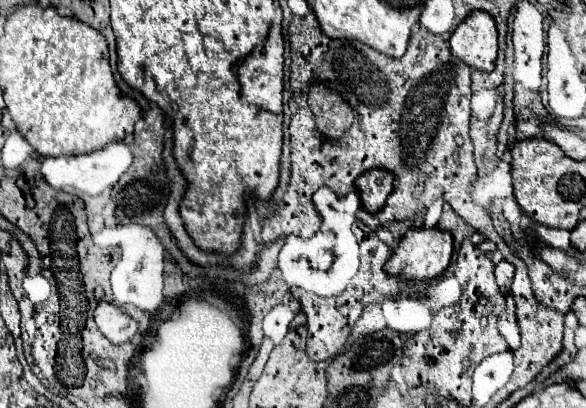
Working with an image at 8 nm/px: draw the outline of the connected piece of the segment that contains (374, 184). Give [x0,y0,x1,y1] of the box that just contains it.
[356,170,394,214]

